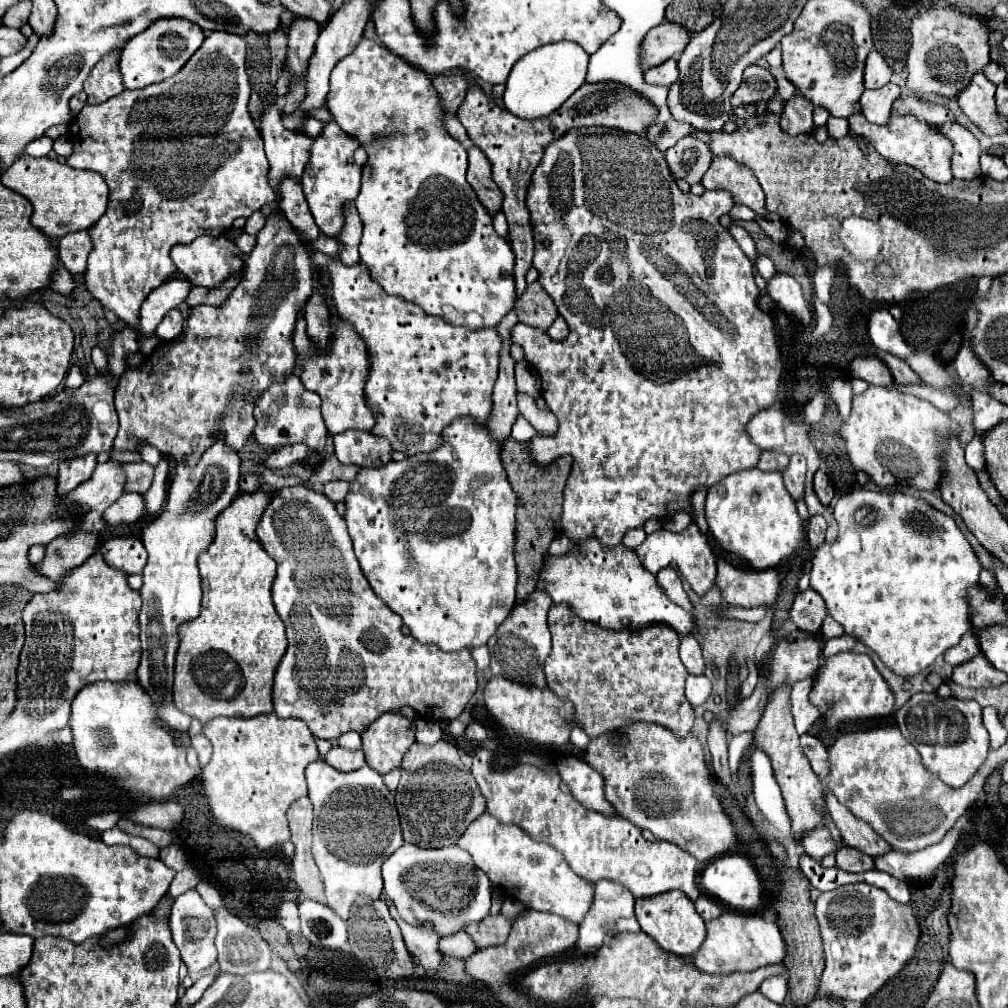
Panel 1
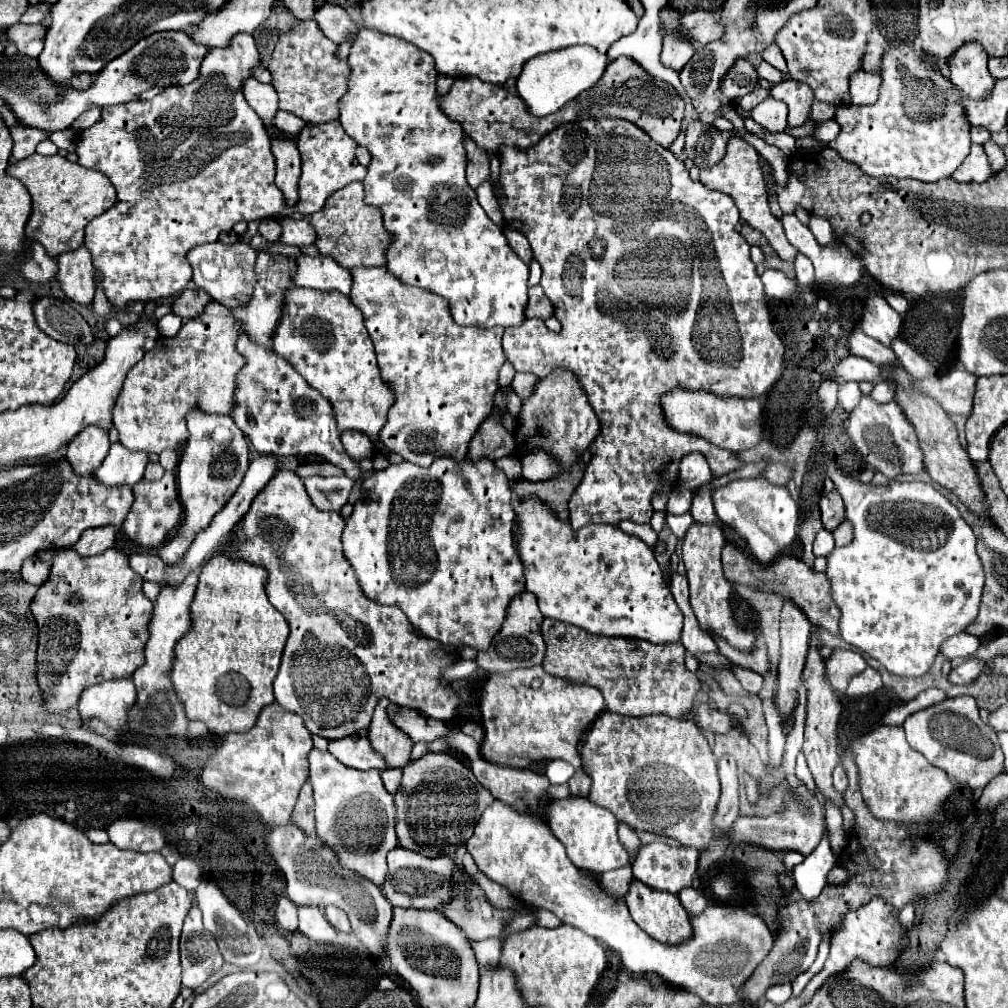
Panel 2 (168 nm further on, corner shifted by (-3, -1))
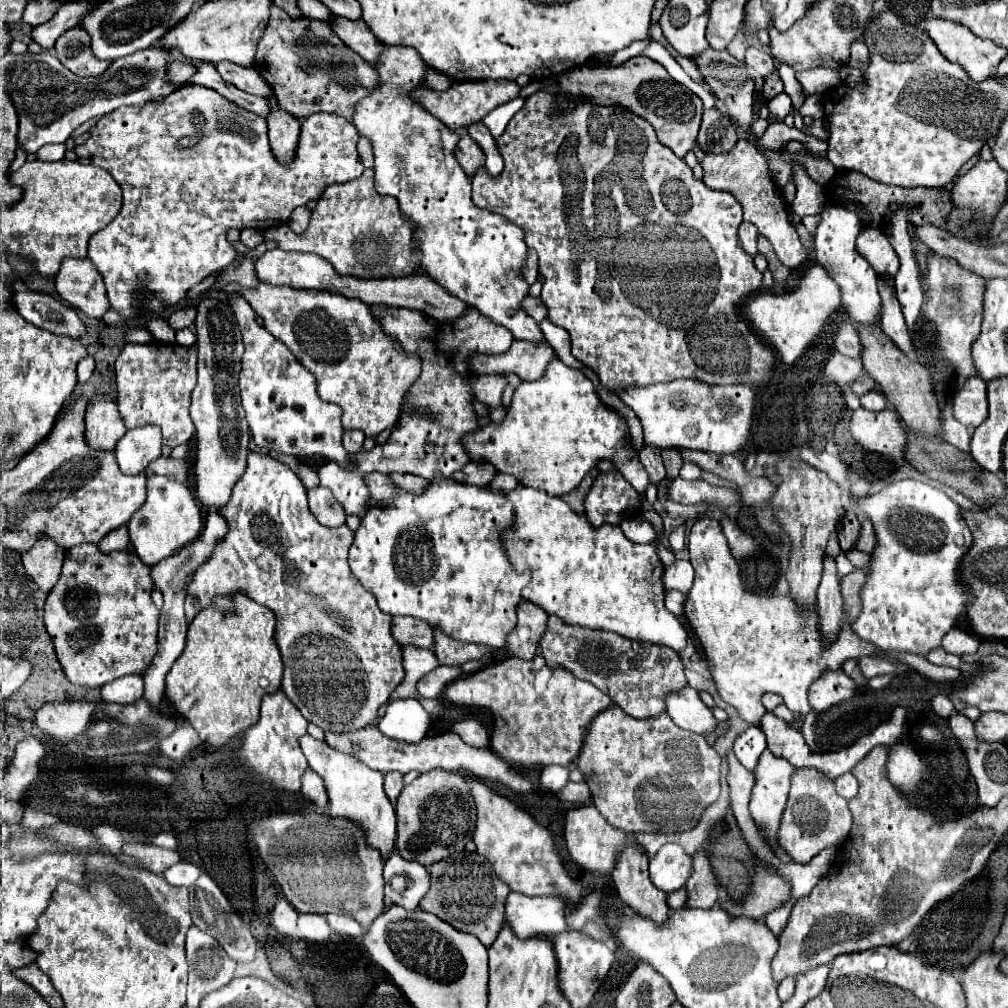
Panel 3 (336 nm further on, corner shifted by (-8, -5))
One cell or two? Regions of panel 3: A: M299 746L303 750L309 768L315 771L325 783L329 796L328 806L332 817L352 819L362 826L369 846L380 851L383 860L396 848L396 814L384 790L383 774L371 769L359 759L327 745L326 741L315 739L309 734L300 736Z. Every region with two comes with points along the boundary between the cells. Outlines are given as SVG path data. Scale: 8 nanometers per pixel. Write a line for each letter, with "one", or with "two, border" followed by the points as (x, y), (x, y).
A: one

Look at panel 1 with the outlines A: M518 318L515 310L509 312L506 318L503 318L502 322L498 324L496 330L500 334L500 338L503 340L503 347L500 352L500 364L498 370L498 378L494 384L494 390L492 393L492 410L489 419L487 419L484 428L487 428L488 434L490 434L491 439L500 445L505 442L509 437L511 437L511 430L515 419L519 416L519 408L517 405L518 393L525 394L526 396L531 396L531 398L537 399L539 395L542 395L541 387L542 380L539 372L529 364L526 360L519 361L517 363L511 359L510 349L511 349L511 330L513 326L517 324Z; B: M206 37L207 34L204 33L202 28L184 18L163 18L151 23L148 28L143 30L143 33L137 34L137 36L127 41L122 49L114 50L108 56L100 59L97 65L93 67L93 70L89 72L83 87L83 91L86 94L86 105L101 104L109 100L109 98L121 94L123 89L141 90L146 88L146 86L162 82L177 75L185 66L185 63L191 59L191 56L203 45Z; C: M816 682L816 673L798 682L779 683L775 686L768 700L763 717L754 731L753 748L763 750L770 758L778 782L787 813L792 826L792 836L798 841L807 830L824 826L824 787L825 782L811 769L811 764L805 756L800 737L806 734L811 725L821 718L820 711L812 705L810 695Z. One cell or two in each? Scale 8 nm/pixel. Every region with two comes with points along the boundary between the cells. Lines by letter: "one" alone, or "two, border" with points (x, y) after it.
A: two, border (516, 363), (513, 367), (513, 374), (517, 393)
B: two, border (122, 49), (117, 66), (124, 88)
C: two, border (792, 685), (788, 708), (791, 711), (791, 718), (799, 737)

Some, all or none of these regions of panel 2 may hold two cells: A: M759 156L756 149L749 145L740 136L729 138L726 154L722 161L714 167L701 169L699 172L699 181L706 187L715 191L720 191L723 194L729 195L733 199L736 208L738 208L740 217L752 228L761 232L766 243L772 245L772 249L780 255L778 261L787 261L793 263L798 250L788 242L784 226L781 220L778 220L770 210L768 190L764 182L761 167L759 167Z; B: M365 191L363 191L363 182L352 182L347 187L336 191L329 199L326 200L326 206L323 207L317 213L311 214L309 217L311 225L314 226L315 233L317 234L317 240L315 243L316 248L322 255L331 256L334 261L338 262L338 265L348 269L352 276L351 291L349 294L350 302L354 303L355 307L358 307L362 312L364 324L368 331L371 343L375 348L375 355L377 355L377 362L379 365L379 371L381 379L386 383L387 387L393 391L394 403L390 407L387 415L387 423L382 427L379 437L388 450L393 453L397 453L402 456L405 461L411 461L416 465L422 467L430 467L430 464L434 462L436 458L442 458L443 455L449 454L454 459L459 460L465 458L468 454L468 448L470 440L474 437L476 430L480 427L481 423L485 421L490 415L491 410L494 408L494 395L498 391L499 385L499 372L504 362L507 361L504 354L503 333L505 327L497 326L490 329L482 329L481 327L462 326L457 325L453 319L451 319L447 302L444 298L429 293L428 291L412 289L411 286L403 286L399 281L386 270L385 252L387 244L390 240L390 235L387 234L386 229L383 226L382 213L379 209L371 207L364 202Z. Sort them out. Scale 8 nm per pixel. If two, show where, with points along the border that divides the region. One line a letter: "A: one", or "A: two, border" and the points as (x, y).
A: one
B: two, border (384, 266), (356, 265), (348, 269)

